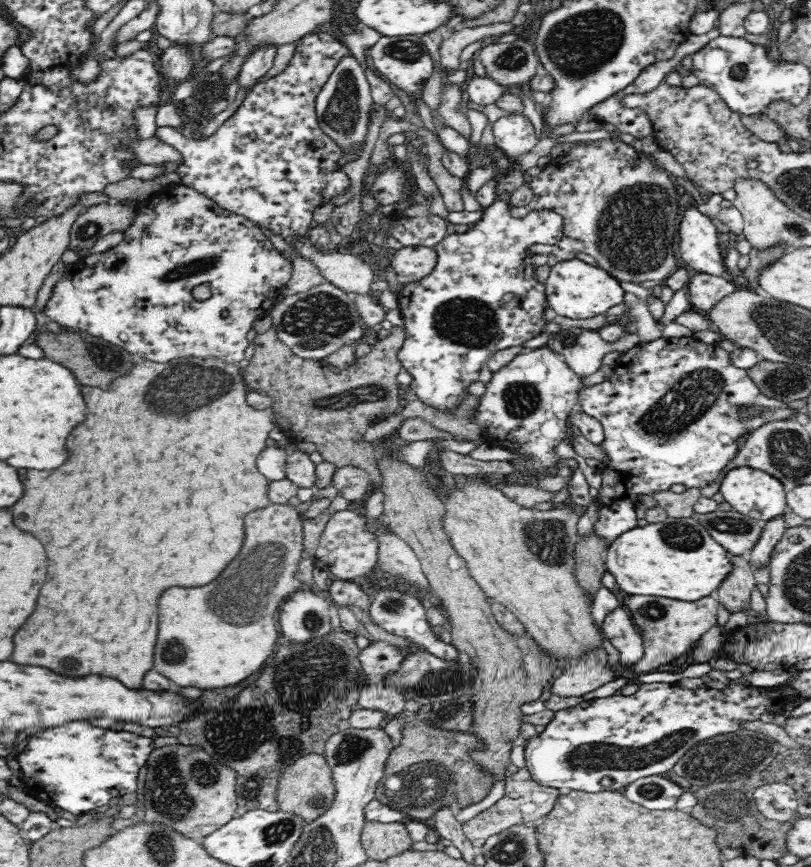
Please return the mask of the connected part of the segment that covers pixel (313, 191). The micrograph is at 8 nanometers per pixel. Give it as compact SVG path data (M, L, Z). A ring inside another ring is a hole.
M317 31L310 33L305 37L302 37L300 41L296 41L296 50L290 64L282 74L261 82L258 86L252 88L252 92L243 100L240 107L236 112L218 128L215 132L206 140L185 138L182 135L180 129L175 129L170 126L164 126L164 128L158 128L155 136L157 136L162 142L174 146L180 154L182 154L183 163L175 170L180 175L181 185L187 188L196 190L201 194L204 194L211 201L214 201L218 206L223 209L228 209L230 212L242 215L246 219L252 221L254 225L258 225L260 228L267 228L272 234L282 237L286 242L289 242L292 248L295 248L295 242L299 241L302 237L307 236L307 232L313 226L312 212L323 204L330 203L334 198L342 198L346 196L346 192L350 192L351 181L344 171L342 171L338 161L347 154L347 150L343 150L341 146L330 135L324 133L320 124L318 123L318 115L316 115L316 99L318 94L322 92L322 88L326 86L326 82L330 80L330 76L334 74L336 65L340 65L340 62L346 58L346 56L352 56L350 48L340 43L338 39L332 37L329 33L323 31Z

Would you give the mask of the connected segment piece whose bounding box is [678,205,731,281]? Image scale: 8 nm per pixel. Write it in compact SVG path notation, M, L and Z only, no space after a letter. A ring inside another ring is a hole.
M696 205L686 209L682 216L679 227L680 243L679 248L682 260L693 270L700 273L711 274L715 277L731 280L731 272L726 268L725 255L720 251L720 240L718 230L711 221L711 218L700 213Z

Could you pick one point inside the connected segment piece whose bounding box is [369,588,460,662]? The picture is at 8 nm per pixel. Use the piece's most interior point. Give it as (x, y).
(400, 613)

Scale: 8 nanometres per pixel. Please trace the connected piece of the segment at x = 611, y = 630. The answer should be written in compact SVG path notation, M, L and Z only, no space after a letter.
M618 606L609 611L603 621L605 636L618 650L619 665L634 665L644 654L643 638L635 626L635 622L628 616L628 612Z

